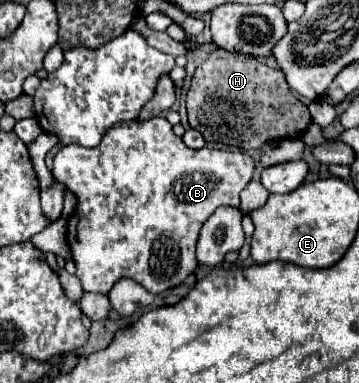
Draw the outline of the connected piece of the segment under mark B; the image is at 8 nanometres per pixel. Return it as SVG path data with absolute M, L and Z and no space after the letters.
M165 117L117 123L93 149L79 145L61 147L53 159L53 177L77 197L75 217L71 215L69 219L67 241L77 267L75 275L83 289L105 295L121 277L135 279L151 293L163 293L181 285L197 267L195 245L201 225L219 205L239 207L239 193L251 181L253 169L253 159L239 150L208 146L189 149L181 137L171 131L171 123Z

